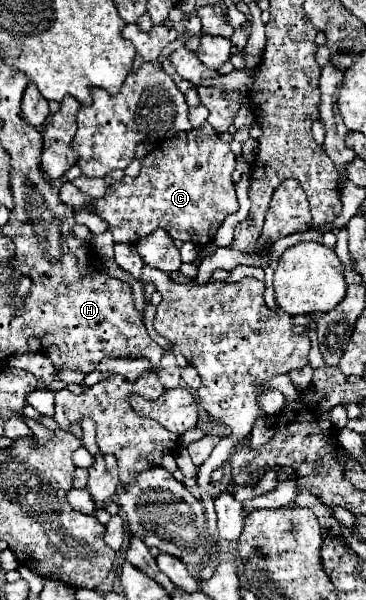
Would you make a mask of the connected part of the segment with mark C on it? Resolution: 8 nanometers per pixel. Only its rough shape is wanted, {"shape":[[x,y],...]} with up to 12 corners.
{"shape":[[208,122],[150,150],[106,196],[60,198],[134,244],[202,248],[238,210],[236,156]]}

